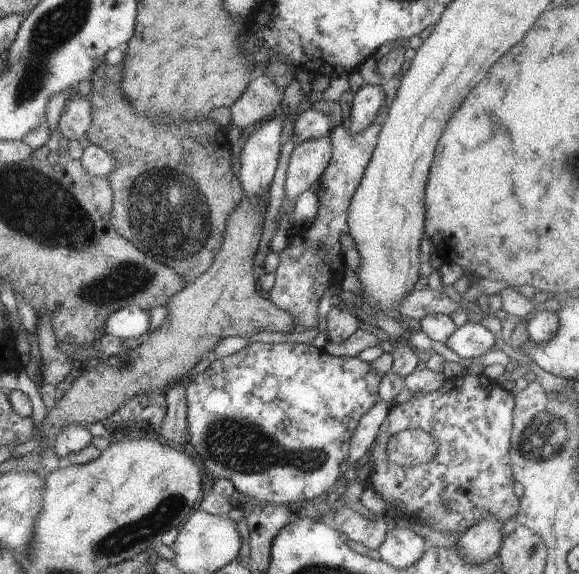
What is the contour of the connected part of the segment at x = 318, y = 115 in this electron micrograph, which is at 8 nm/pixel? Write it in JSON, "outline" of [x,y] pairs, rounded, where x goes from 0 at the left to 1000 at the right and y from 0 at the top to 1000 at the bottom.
{"outline":[[[527,183],[515,195],[511,209],[508,209],[504,230],[508,246],[516,253],[527,244],[568,237],[577,223],[573,209],[558,195],[546,193]]]}

